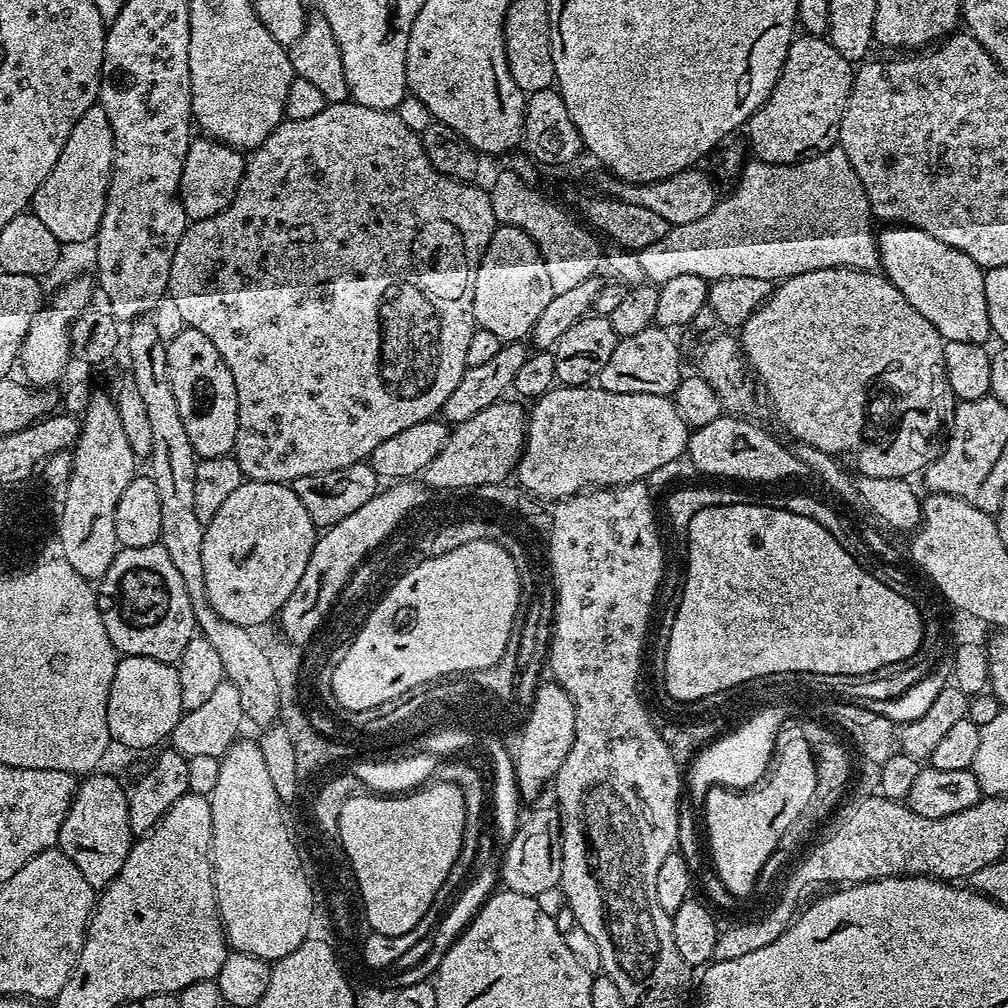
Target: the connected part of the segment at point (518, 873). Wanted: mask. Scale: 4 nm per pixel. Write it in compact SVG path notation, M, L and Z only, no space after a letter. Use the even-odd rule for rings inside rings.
M555 807L540 808L523 817L514 838L507 841L504 861L498 864L498 876L509 892L536 897L542 890L557 887L562 878L562 816Z

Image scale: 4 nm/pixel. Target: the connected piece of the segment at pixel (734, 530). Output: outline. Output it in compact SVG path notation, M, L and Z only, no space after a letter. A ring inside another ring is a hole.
M731 504L710 506L701 510L690 522L688 539L688 577L684 580L684 593L668 632L668 649L664 652L664 688L671 696L700 696L700 688L724 688L724 680L744 680L748 672L777 672L780 668L820 668L820 672L873 672L882 666L910 658L924 640L924 622L913 600L895 593L876 577L875 571L863 568L860 560L839 545L828 530L815 520L792 514L785 506L771 508L768 504Z

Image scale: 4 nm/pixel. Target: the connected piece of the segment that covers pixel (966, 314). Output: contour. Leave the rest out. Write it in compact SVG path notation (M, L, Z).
M905 224L881 227L876 244L880 247L883 275L945 341L989 343L992 331L990 318L986 318L985 269L980 268L970 254L962 254L962 250L938 242L934 234L908 228Z

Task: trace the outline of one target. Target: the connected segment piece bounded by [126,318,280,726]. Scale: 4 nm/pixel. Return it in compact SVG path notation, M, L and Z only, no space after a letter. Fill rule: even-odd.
M152 318L133 320L129 328L132 329L126 332L126 346L128 342L128 356L132 359L130 370L146 406L153 438L150 475L154 486L158 486L158 500L162 502L160 543L164 545L166 554L170 554L178 574L182 574L186 594L190 594L190 606L196 615L199 635L204 636L214 650L218 650L225 677L238 686L245 717L259 726L271 726L277 723L280 715L280 696L279 684L270 666L269 649L260 645L249 629L238 626L238 622L226 622L226 618L210 606L210 598L206 594L206 570L202 568L206 525L198 522L198 514L194 514L198 457L192 449L190 434L186 434L186 426L182 426L182 414L178 414L178 398L174 398L174 386L170 382L168 345L155 330Z

